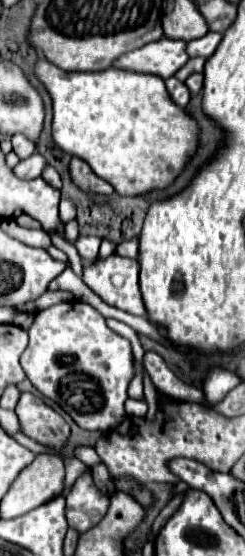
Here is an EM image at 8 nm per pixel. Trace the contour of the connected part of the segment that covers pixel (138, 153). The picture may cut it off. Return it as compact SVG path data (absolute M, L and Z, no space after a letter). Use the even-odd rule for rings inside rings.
M45 58L35 62L35 76L47 88L53 102L53 142L63 152L85 160L121 196L165 188L177 178L197 146L195 120L171 102L159 76L121 68L65 72Z

